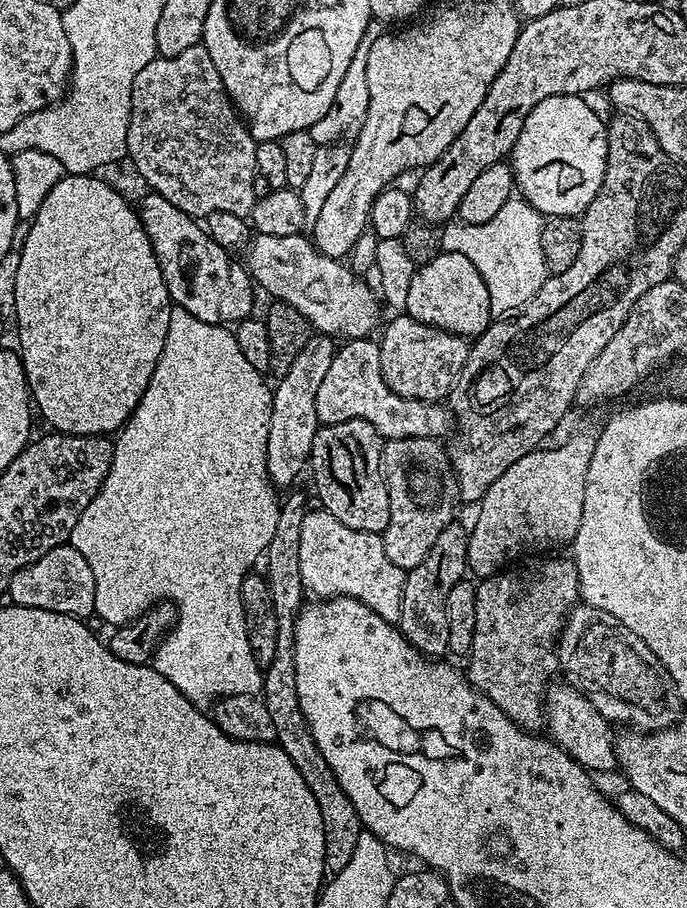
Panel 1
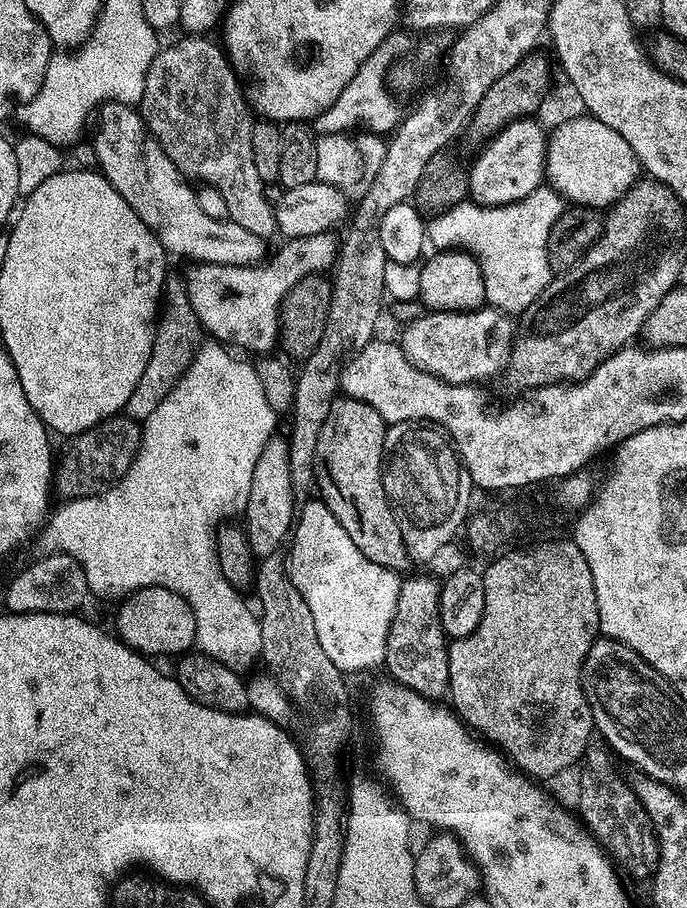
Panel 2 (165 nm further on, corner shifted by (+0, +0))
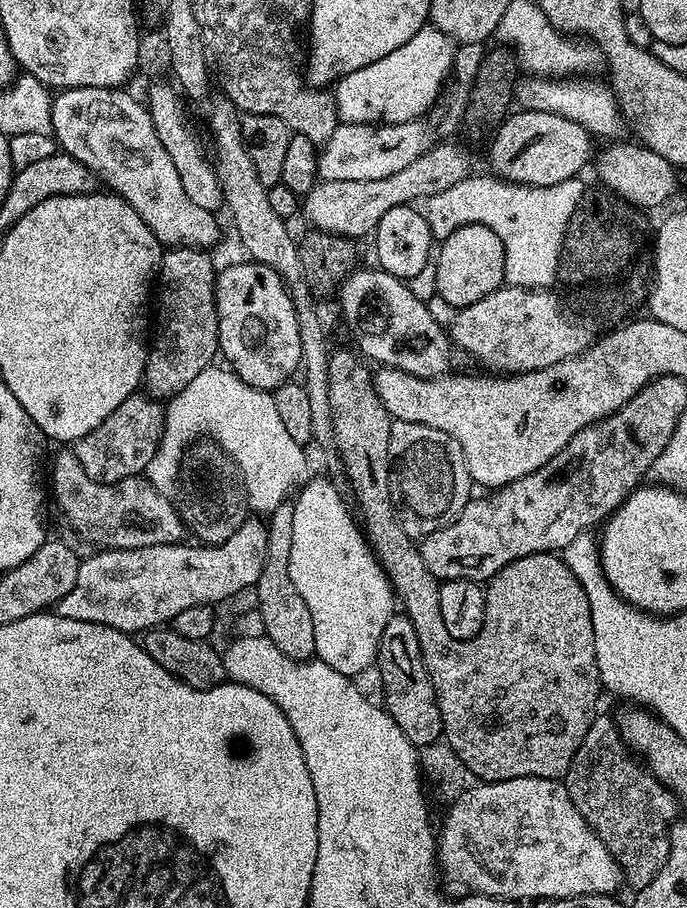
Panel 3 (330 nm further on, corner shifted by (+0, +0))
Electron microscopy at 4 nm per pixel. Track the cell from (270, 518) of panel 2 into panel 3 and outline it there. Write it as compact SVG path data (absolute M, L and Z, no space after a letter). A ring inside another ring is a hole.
M249 518L221 544L187 548L187 543L181 542L145 548L96 550L93 551L96 552L93 556L85 555L81 559L78 579L75 580L70 594L66 594L66 598L62 598L54 605L54 611L62 618L74 618L78 622L94 622L129 634L143 634L149 628L159 628L175 621L176 616L182 614L182 610L190 610L190 606L203 604L217 606L216 604L246 591L247 588L248 591L255 589L262 574L262 566L266 566L267 542L267 523L260 518Z

